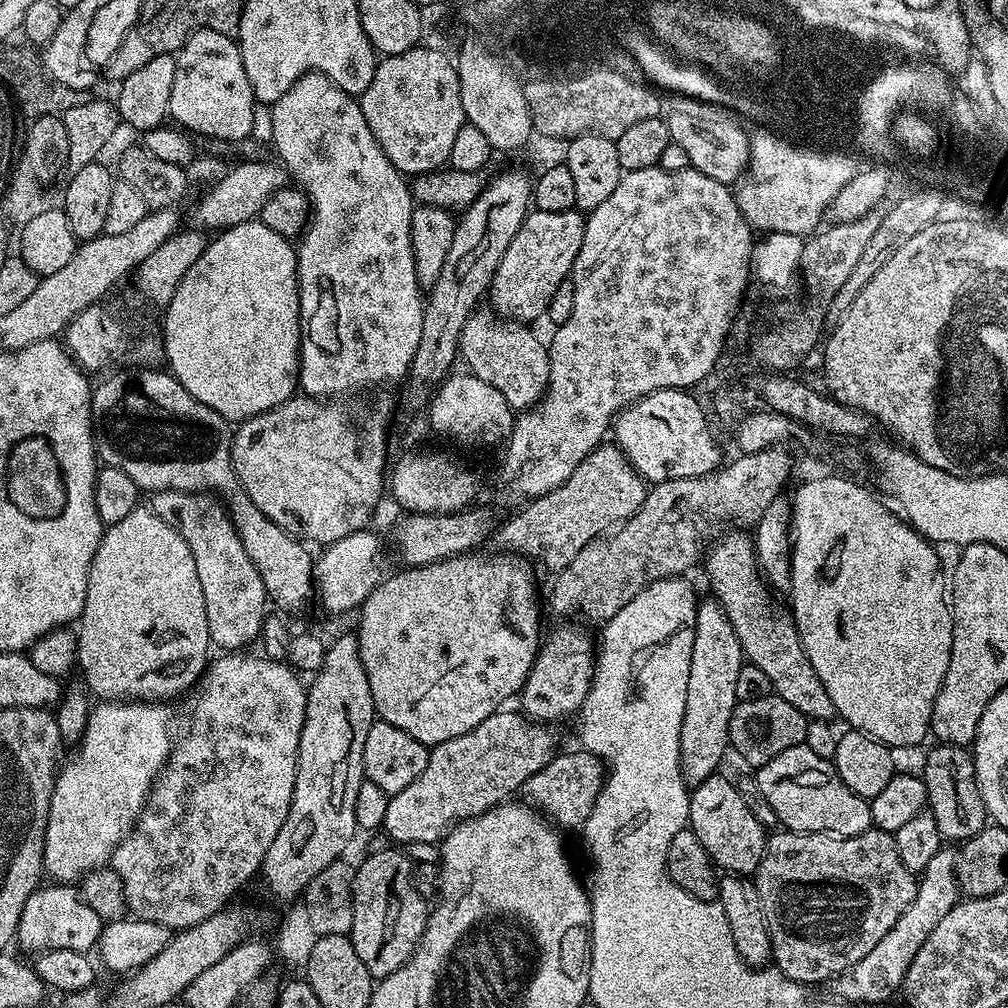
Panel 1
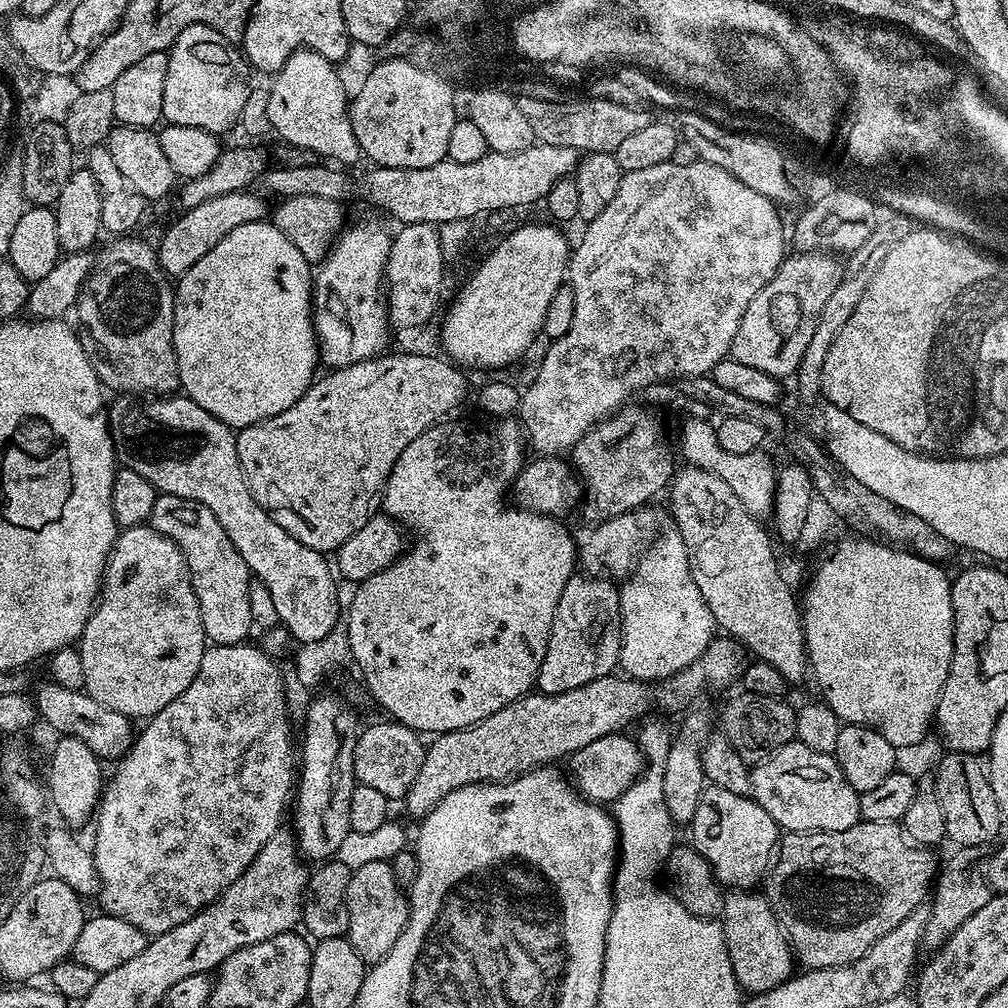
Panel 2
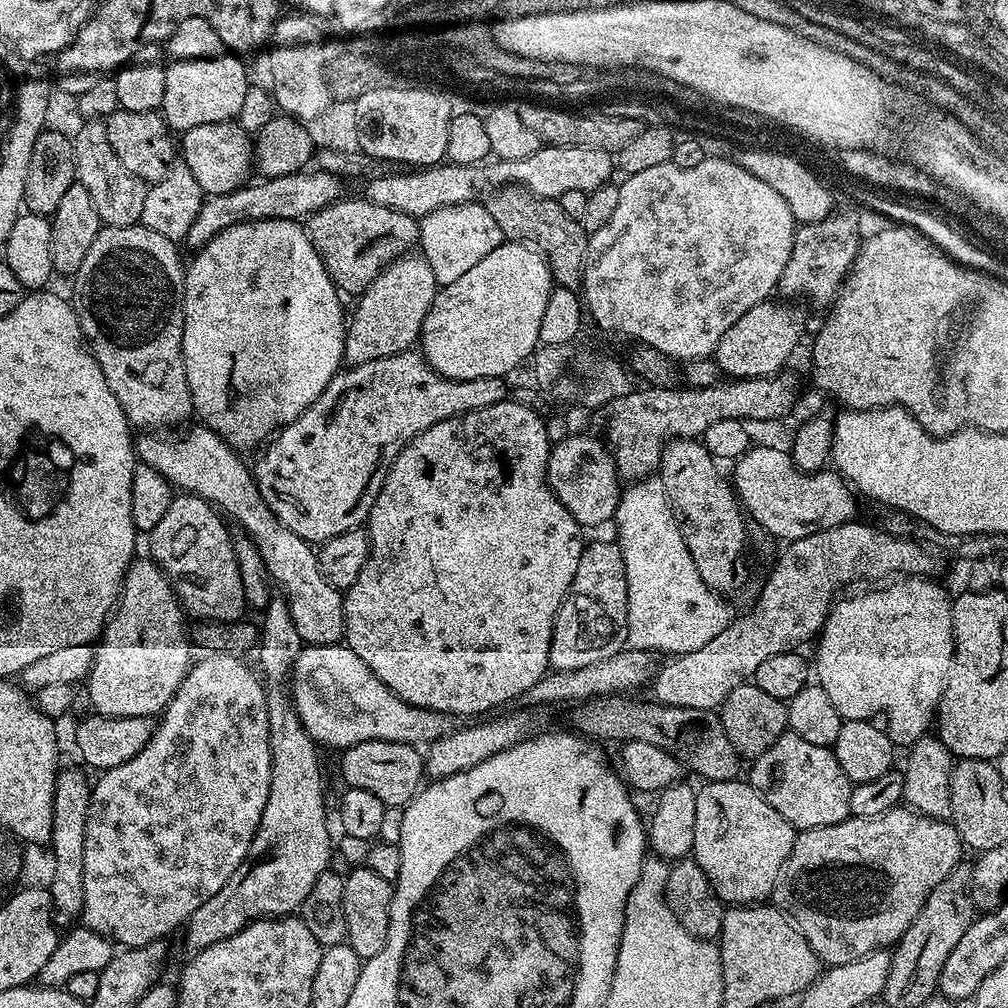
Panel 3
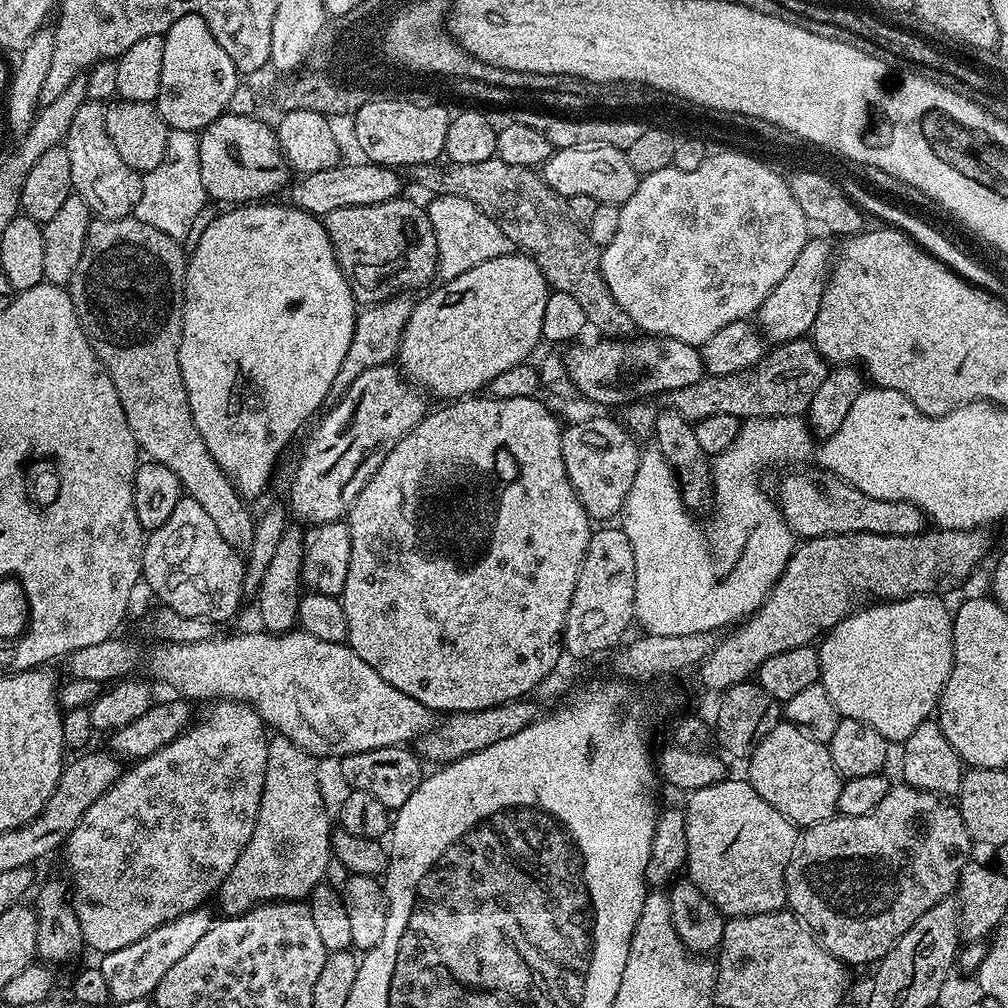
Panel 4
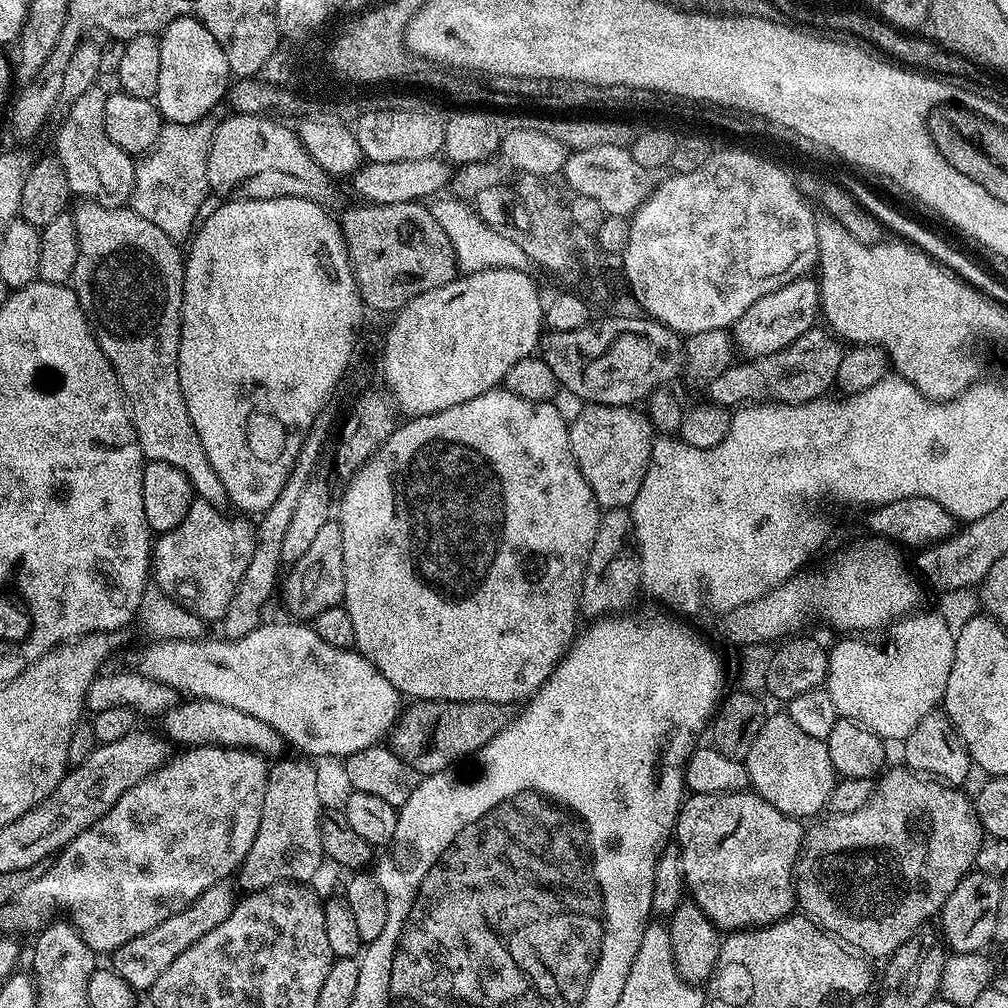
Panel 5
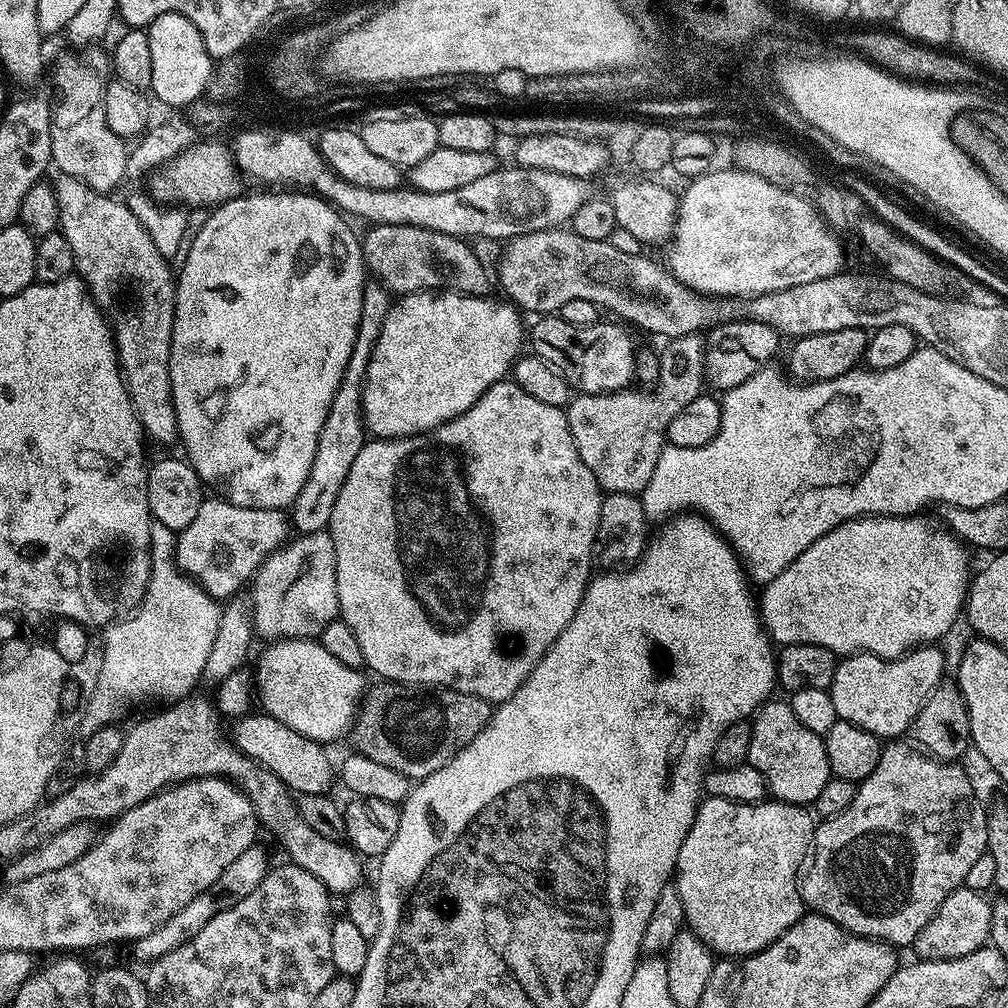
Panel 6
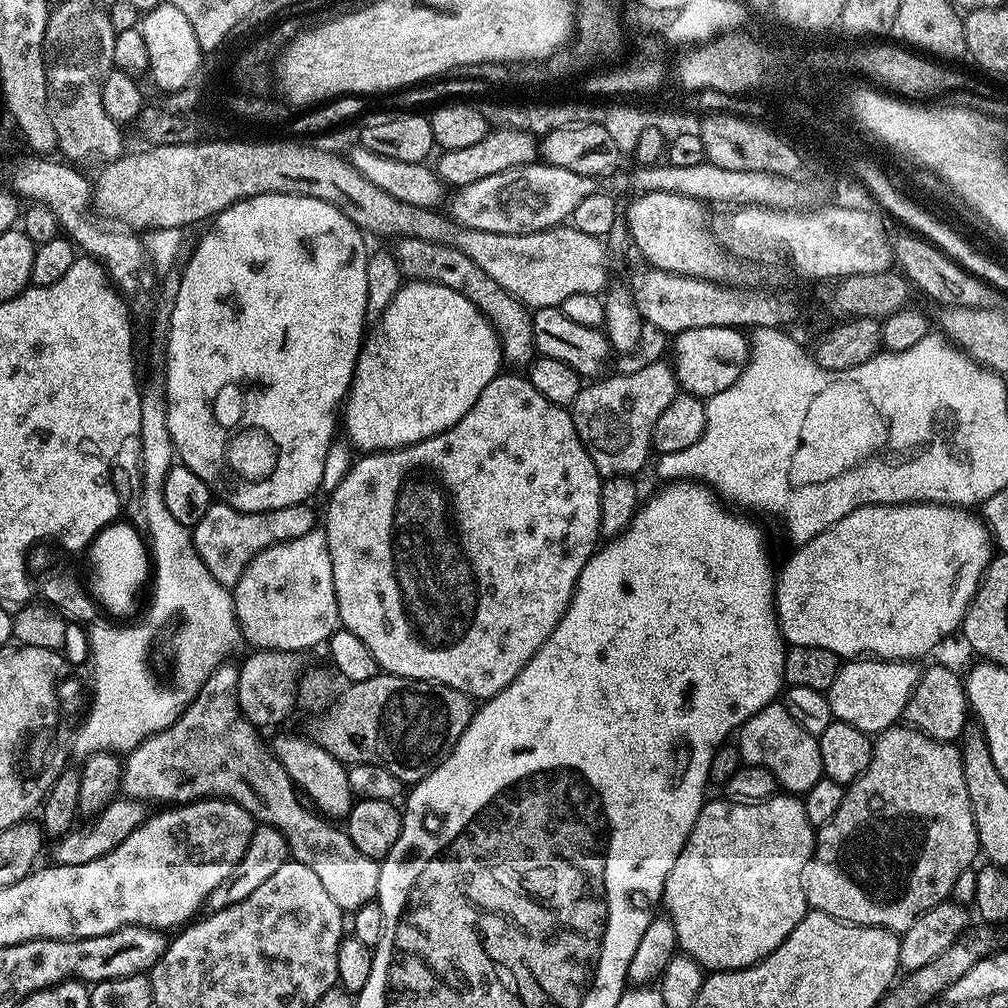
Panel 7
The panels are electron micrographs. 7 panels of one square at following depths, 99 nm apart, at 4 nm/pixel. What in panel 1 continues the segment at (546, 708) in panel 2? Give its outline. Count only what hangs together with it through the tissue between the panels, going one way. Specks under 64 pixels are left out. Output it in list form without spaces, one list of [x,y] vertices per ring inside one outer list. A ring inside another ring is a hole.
[[[501,710],[486,718],[474,730],[466,734],[458,734],[458,738],[450,738],[450,742],[431,745],[426,762],[426,770],[406,786],[406,790],[391,793],[386,806],[386,818],[382,832],[389,836],[389,841],[400,846],[409,846],[414,842],[426,842],[439,845],[444,837],[462,820],[471,820],[489,812],[496,805],[505,803],[509,798],[521,791],[524,783],[538,770],[542,770],[557,755],[556,736],[549,725],[537,722],[519,711]]]

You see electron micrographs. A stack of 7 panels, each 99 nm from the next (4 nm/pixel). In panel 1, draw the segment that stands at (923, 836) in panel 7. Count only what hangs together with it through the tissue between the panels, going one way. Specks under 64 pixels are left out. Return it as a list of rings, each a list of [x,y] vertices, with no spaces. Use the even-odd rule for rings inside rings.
[[[875,826],[857,836],[841,837],[833,836],[827,832],[779,831],[774,833],[773,836],[771,833],[767,837],[764,857],[761,858],[760,866],[754,873],[758,898],[760,899],[760,909],[764,915],[764,923],[768,926],[768,937],[772,947],[771,963],[779,972],[786,974],[786,978],[805,986],[820,984],[823,980],[825,982],[831,981],[841,972],[848,971],[852,965],[862,962],[862,958],[866,958],[866,954],[870,954],[870,950],[874,950],[874,946],[878,946],[878,942],[882,938],[886,938],[886,934],[892,929],[894,922],[898,922],[898,918],[902,918],[906,906],[910,906],[910,902],[914,902],[914,894],[918,883],[917,877],[910,870],[906,870],[906,866],[902,864],[902,858],[898,858],[895,835],[890,832],[882,832]]]

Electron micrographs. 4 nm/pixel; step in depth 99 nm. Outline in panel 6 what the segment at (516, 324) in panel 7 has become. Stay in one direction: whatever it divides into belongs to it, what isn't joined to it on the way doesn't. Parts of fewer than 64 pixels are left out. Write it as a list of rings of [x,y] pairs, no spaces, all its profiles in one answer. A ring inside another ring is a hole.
[[[377,224],[367,229],[368,233],[362,236],[362,247],[364,249],[364,262],[369,273],[372,272],[377,281],[383,287],[387,288],[389,293],[392,294],[407,294],[410,292],[423,292],[425,290],[451,290],[453,292],[463,292],[465,296],[486,296],[489,295],[493,290],[492,284],[488,281],[489,269],[484,265],[479,258],[476,256],[476,249],[467,239],[451,236],[450,234],[442,234],[438,230],[426,230],[422,226],[390,226],[389,224]]]

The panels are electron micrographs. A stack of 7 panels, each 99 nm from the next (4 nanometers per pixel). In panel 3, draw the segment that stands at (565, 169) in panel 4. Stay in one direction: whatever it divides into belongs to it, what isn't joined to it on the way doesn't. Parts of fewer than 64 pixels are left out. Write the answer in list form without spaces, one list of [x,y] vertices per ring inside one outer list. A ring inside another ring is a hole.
[[[541,146],[537,152],[530,154],[530,158],[521,160],[496,160],[493,168],[489,172],[480,173],[481,169],[474,164],[453,164],[451,162],[441,162],[435,166],[424,166],[419,170],[409,170],[404,173],[394,173],[380,178],[367,181],[367,199],[373,200],[378,206],[390,206],[390,210],[398,210],[402,214],[421,218],[430,215],[439,207],[454,206],[460,203],[470,203],[477,199],[484,184],[491,180],[502,180],[505,185],[520,185],[527,188],[535,196],[558,198],[566,194],[566,190],[582,190],[589,193],[598,190],[603,184],[609,183],[613,179],[614,156],[611,152],[603,152],[597,148],[554,148],[551,146]]]

